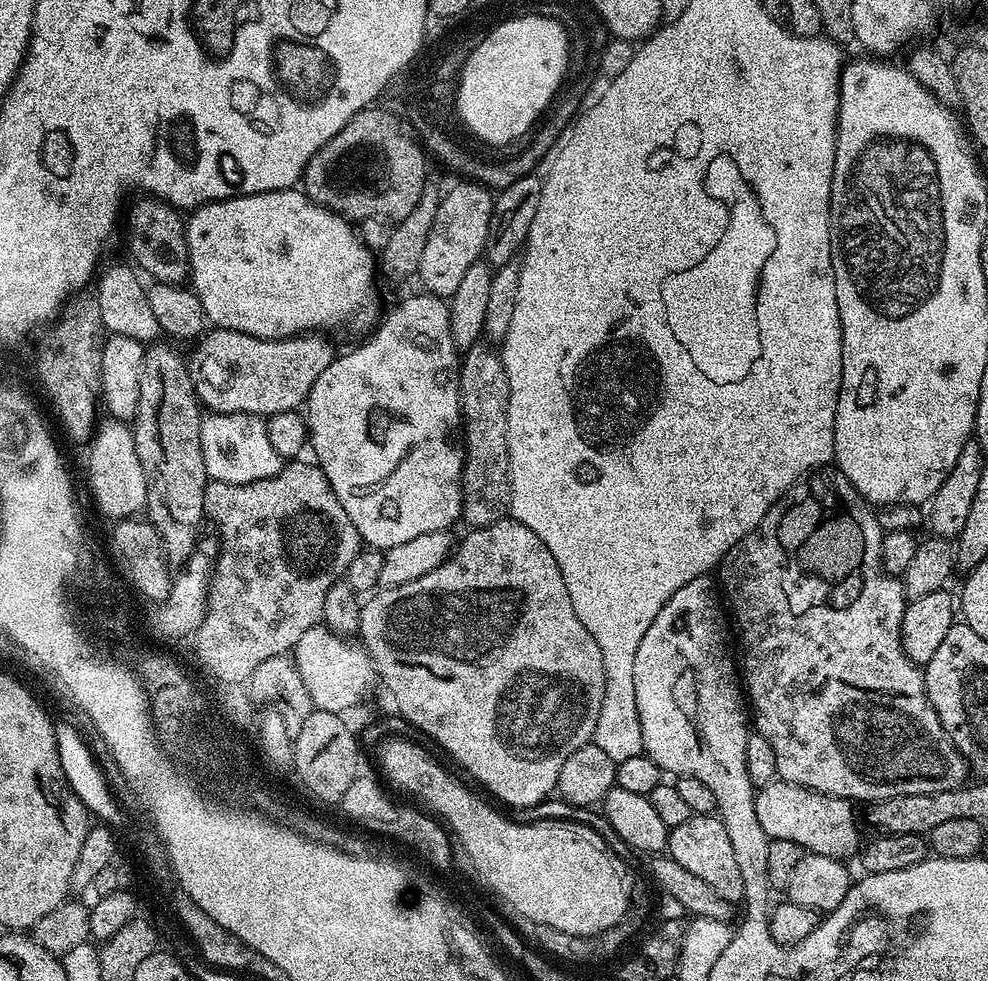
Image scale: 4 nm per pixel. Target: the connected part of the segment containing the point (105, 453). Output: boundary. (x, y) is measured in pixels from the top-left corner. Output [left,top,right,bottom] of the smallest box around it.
[88,419,148,518]

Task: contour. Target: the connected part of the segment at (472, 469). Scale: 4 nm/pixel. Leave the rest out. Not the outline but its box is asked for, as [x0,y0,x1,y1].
[460,342,510,528]

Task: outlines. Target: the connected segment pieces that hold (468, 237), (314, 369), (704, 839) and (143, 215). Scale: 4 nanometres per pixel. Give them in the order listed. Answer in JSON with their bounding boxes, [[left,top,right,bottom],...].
[[418,183,493,298],[187,327,338,418],[667,814,744,902],[126,194,190,285]]

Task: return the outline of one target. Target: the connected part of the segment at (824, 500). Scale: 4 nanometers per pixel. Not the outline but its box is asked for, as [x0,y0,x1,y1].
[718,466,970,802]

